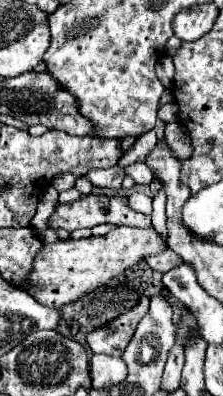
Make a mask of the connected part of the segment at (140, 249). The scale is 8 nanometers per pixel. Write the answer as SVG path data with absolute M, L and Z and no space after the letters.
M119 226L105 236L91 236L87 240L65 240L55 244L43 244L33 260L31 274L27 278L25 290L49 308L59 308L67 302L79 300L81 296L105 286L111 278L119 276L135 262L149 254L159 254L165 250L165 242L159 238L155 228L129 228Z

